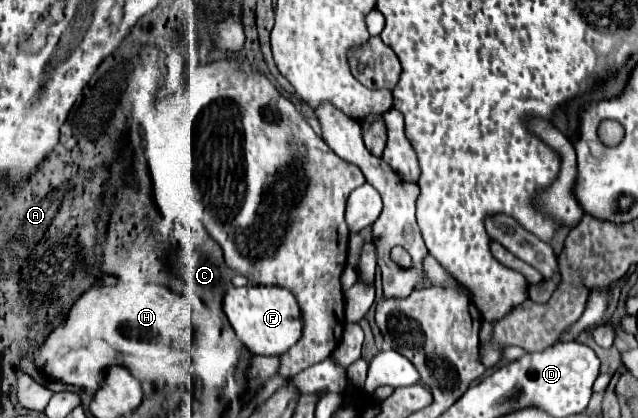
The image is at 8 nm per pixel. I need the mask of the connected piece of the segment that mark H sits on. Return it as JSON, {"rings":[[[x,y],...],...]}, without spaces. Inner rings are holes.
{"rings":[[[112,284],[112,286],[94,286],[74,302],[70,316],[50,332],[50,336],[36,348],[34,364],[50,380],[78,386],[94,394],[102,386],[102,376],[108,366],[124,366],[134,378],[156,382],[162,378],[168,386],[186,386],[190,378],[190,306],[184,296],[168,290],[160,284]]]}

